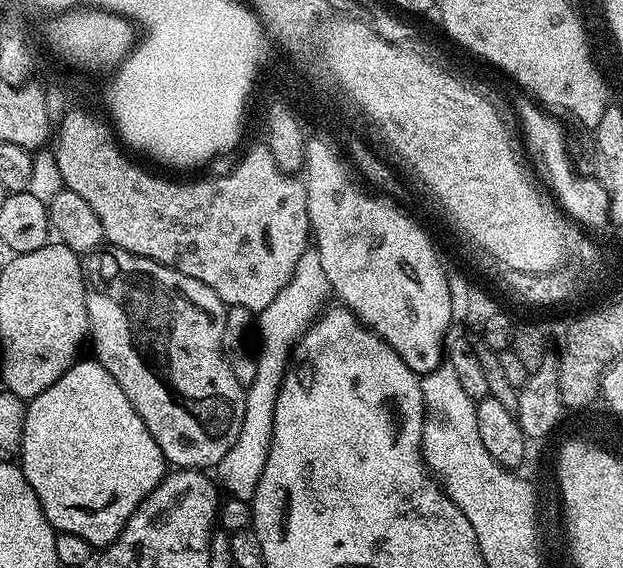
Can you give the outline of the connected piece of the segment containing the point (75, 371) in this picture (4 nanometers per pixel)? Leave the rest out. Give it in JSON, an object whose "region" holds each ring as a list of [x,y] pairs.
{"region":[[[78,359],[59,382],[28,401],[19,467],[31,490],[35,490],[35,498],[39,498],[39,506],[50,526],[58,533],[75,534],[101,550],[117,541],[131,514],[165,479],[167,461],[119,382],[96,359],[85,359]]]}

